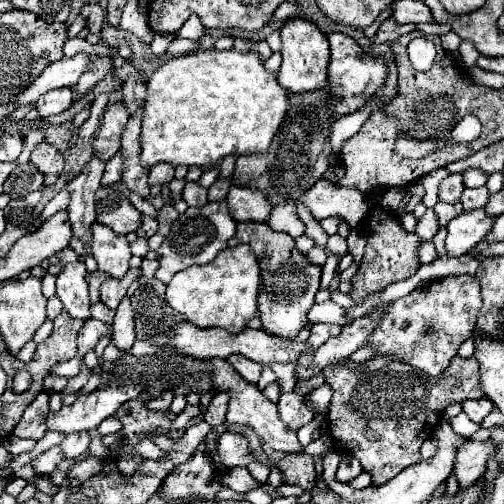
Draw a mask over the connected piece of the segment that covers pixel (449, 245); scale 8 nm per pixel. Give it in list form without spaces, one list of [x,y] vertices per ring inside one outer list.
[[[485,208],[469,210],[459,214],[447,224],[447,240],[445,250],[447,256],[463,256],[477,242],[481,242],[493,228],[493,218],[487,216]]]

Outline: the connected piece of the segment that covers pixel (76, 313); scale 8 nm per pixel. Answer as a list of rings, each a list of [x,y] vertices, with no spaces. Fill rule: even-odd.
[[[83,262],[65,264],[65,270],[57,276],[57,298],[73,318],[89,320],[91,302],[87,292],[87,268]]]

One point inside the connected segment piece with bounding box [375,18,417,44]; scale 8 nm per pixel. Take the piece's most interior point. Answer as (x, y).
(388, 31)

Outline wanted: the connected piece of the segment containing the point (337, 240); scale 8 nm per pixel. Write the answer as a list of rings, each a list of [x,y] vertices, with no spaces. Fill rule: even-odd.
[[[337,233],[328,238],[327,247],[332,253],[338,254],[341,257],[348,253],[348,245],[346,239],[342,238]]]

